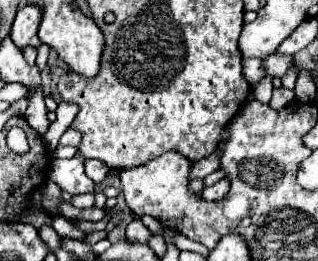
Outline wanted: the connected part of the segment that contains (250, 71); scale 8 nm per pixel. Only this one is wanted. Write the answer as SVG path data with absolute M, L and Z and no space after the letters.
M243 58L243 76L247 76L251 86L255 86L265 76L265 70L257 58Z

